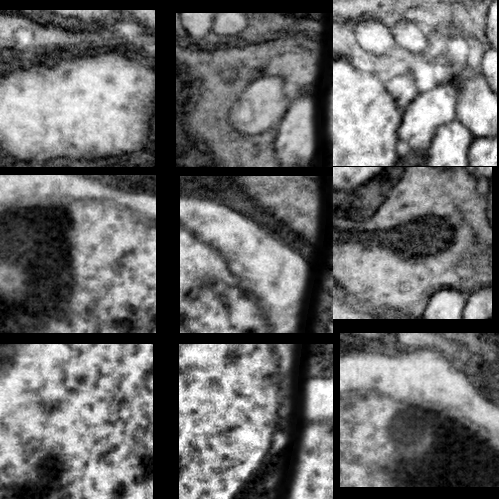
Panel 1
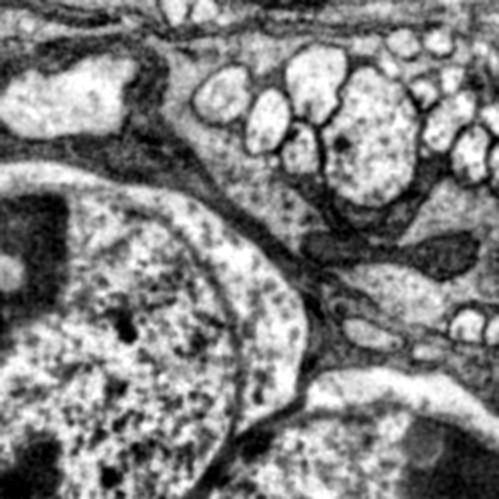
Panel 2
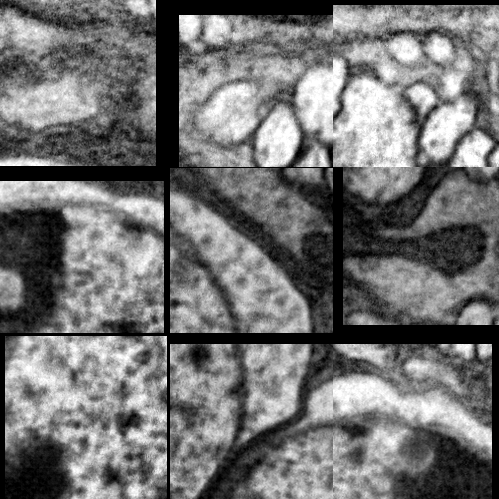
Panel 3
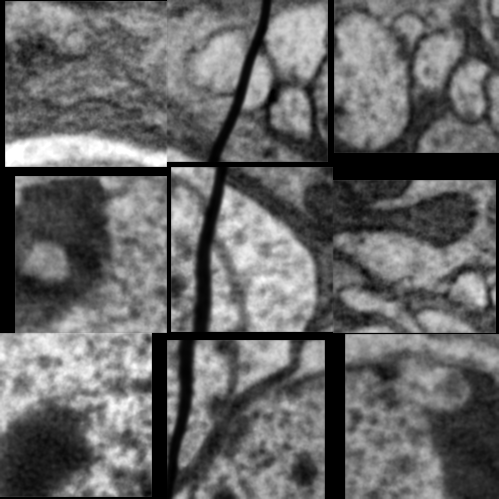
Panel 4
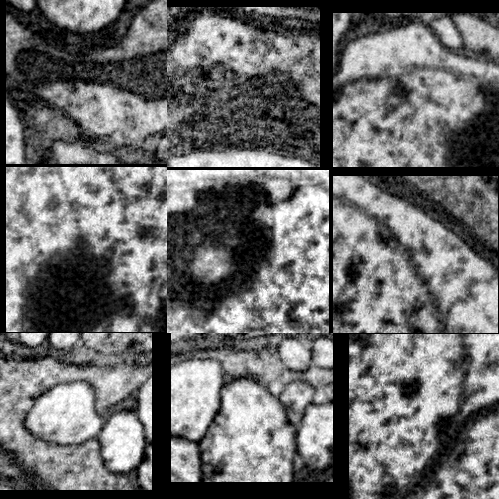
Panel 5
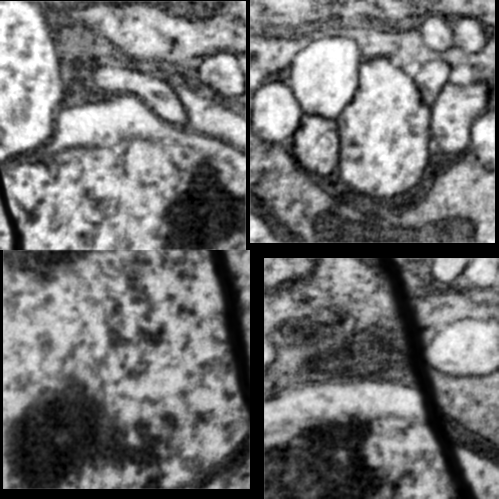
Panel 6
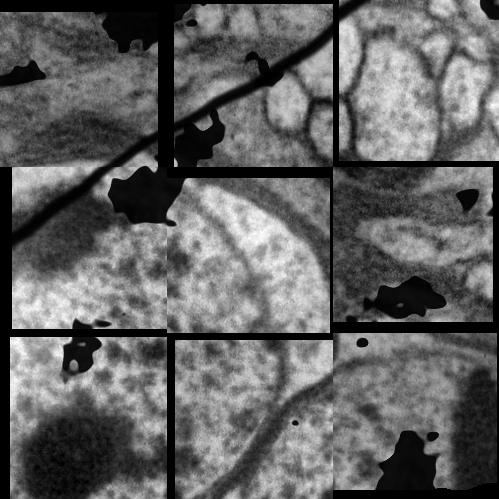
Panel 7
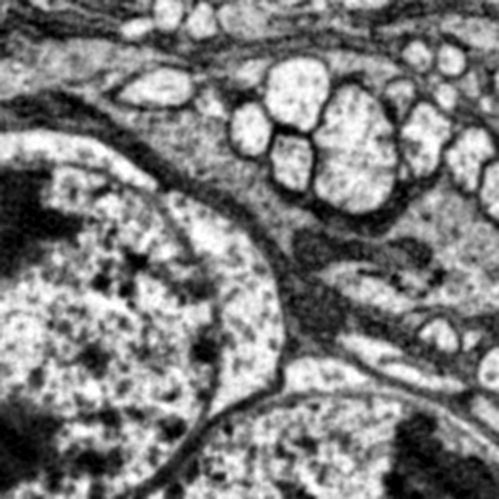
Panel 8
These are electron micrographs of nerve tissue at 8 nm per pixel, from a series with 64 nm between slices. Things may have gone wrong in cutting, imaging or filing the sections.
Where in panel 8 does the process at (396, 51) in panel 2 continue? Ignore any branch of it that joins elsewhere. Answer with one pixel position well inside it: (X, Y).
(419, 55)

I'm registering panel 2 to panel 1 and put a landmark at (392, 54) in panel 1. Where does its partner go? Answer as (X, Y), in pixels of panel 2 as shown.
(417, 56)

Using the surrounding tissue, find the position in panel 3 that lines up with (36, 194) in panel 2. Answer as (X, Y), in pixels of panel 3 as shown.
(33, 208)

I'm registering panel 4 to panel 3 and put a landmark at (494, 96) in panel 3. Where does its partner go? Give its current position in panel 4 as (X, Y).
(484, 21)

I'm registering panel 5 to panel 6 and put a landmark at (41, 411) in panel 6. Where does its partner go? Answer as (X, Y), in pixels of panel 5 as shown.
(54, 270)

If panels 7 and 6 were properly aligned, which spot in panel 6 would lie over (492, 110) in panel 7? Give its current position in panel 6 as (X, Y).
(480, 142)

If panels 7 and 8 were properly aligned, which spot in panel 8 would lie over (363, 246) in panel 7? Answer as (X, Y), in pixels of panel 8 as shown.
(322, 286)

